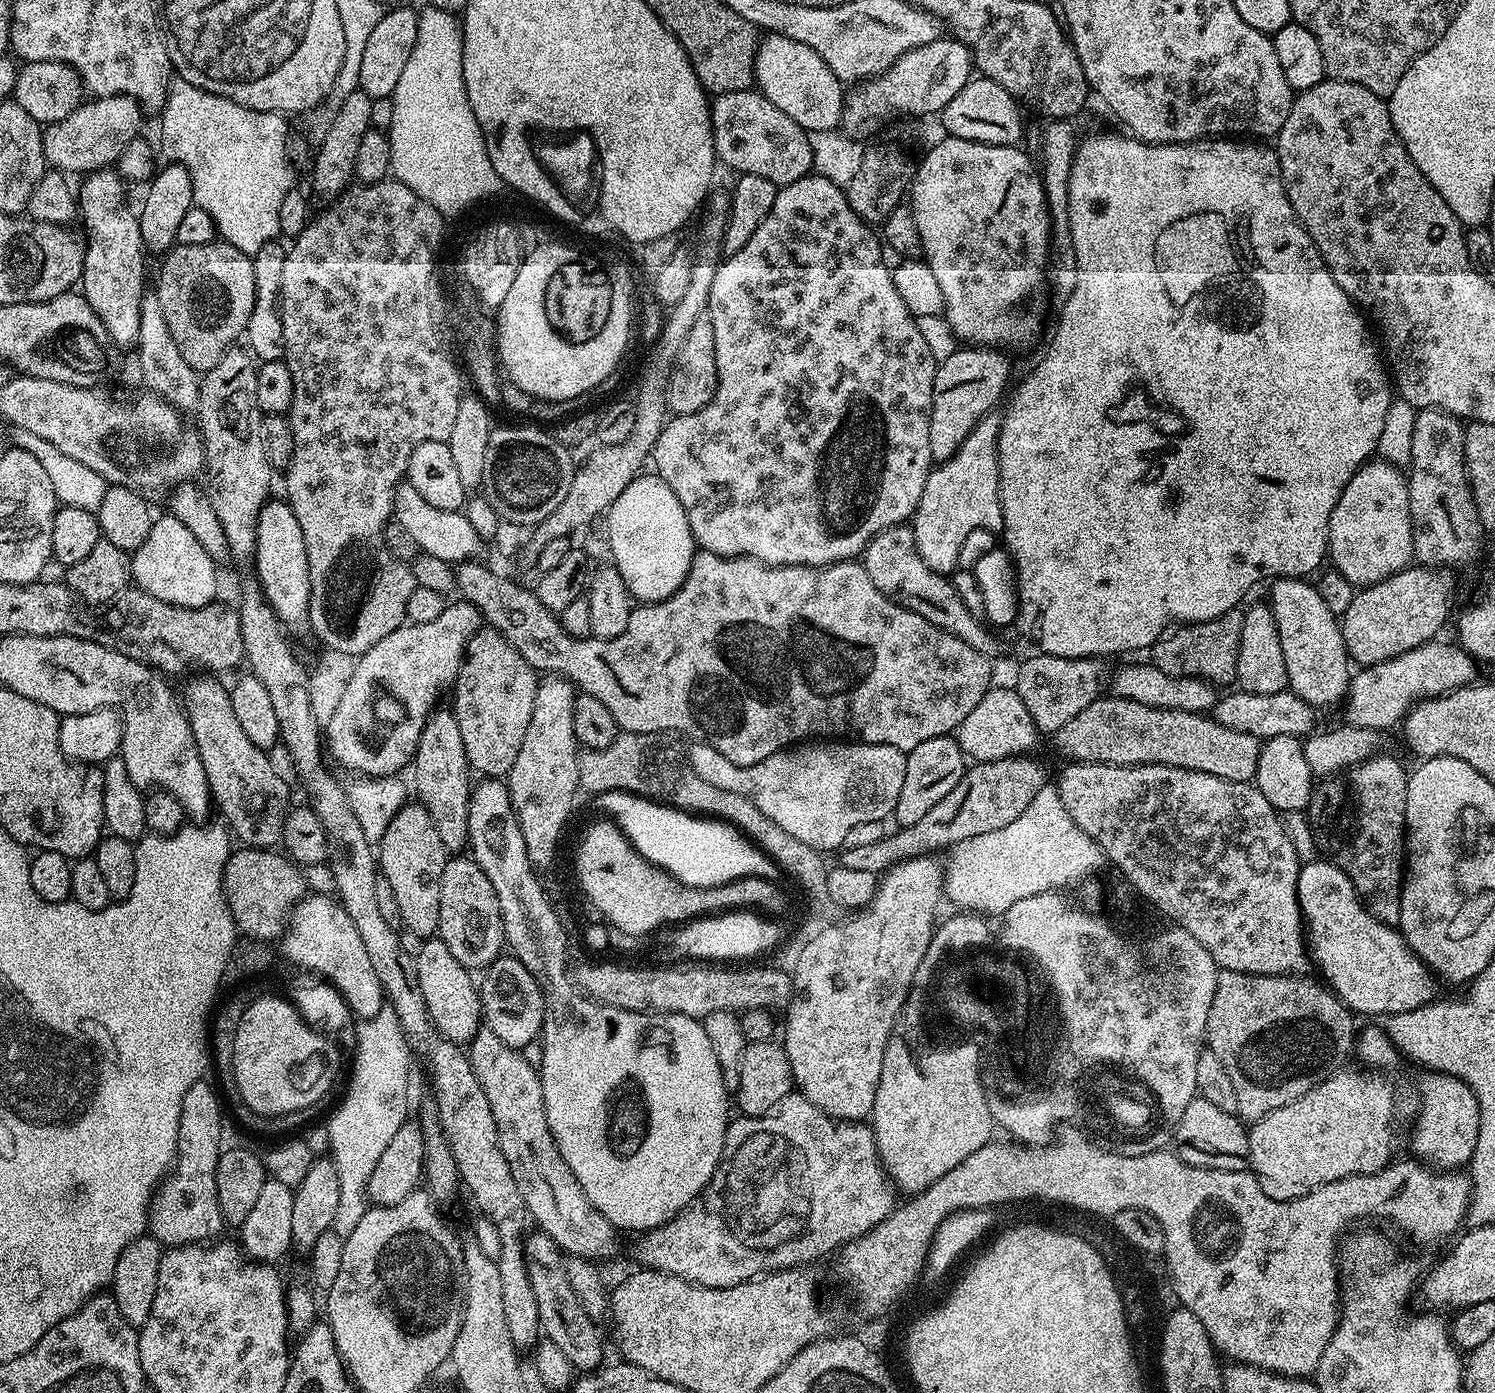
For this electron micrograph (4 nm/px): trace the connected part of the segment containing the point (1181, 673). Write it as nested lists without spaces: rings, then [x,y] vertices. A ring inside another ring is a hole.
[[[1234,607],[1225,616],[1213,620],[1185,623],[1177,627],[1180,628],[1177,632],[1169,631],[1152,645],[1150,663],[1162,670],[1162,674],[1178,678],[1198,678],[1208,681],[1213,686],[1233,683],[1238,670],[1238,650],[1242,642],[1243,621],[1244,612],[1239,607]]]

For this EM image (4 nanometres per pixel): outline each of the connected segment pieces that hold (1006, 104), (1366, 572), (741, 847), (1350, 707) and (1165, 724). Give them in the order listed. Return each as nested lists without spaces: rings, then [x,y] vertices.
[[[973,78],[950,98],[950,102],[944,107],[942,119],[944,119],[944,132],[950,136],[957,136],[970,142],[979,144],[993,144],[994,146],[1016,146],[1021,142],[1020,135],[1024,132],[1024,120],[1020,117],[1020,108],[1017,97],[998,86],[998,82]]]
[[[1383,458],[1369,459],[1356,471],[1354,478],[1346,482],[1346,490],[1342,490],[1328,519],[1328,556],[1330,564],[1332,560],[1333,566],[1355,586],[1377,584],[1413,563],[1414,534],[1410,518],[1408,477],[1397,465]]]
[[[602,792],[595,797],[596,804],[605,812],[605,817],[611,818],[620,827],[624,837],[631,842],[640,855],[658,868],[665,868],[671,876],[676,876],[682,882],[699,888],[709,888],[719,884],[728,884],[732,880],[743,880],[745,876],[757,878],[772,878],[777,875],[775,864],[760,848],[757,848],[739,828],[725,824],[715,818],[701,818],[696,814],[681,812],[678,808],[670,808],[666,804],[657,804],[644,796],[635,796],[633,792]]]
[[[1443,639],[1429,640],[1406,654],[1398,654],[1386,662],[1369,664],[1351,677],[1348,695],[1343,701],[1344,716],[1354,728],[1369,728],[1383,733],[1401,723],[1412,709],[1413,704],[1430,696],[1441,696],[1456,688],[1467,688],[1477,679],[1477,661],[1464,651],[1459,643],[1443,644]]]
[[[1111,694],[1090,702],[1082,714],[1070,718],[1062,730],[1054,733],[1054,740],[1068,762],[1165,764],[1245,782],[1253,779],[1262,745],[1254,734],[1230,730],[1230,726],[1222,726],[1211,715],[1142,706],[1142,702],[1130,702]]]

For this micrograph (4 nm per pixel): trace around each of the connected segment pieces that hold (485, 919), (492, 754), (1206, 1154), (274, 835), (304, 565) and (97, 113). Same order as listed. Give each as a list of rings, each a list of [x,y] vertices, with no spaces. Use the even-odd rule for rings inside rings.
[[[460,854],[450,858],[442,870],[439,939],[450,946],[450,954],[469,970],[483,970],[496,961],[505,947],[504,923],[498,894],[475,860]]]
[[[482,626],[470,638],[451,693],[450,711],[456,716],[468,767],[473,773],[481,772],[479,775],[484,778],[507,777],[518,758],[518,750],[522,750],[530,714],[534,714],[537,683],[536,669],[506,642],[499,630]]]
[[[1197,1098],[1190,1102],[1190,1106],[1186,1106],[1182,1118],[1174,1125],[1174,1151],[1187,1164],[1243,1172],[1250,1164],[1248,1134],[1249,1129],[1242,1123],[1239,1115],[1218,1110],[1218,1106]]]
[[[196,674],[188,684],[188,702],[186,713],[190,730],[193,731],[194,742],[197,743],[198,754],[201,756],[202,767],[209,780],[209,790],[215,807],[225,816],[231,835],[241,845],[249,848],[272,850],[281,843],[284,834],[284,817],[289,811],[288,784],[280,777],[278,769],[272,765],[272,760],[265,749],[254,746],[250,738],[242,731],[238,717],[234,714],[234,706],[230,706],[229,689],[219,684],[217,677],[212,674]]]
[[[269,499],[260,512],[254,575],[260,582],[260,589],[268,599],[268,604],[275,610],[276,617],[285,629],[293,630],[308,624],[310,566],[306,558],[306,538],[302,538],[302,526],[298,526],[294,510],[283,499]]]
[[[98,96],[87,102],[81,102],[70,114],[66,114],[66,118],[43,129],[44,159],[53,169],[65,174],[73,174],[72,172],[87,174],[107,169],[115,165],[122,150],[126,150],[126,146],[130,146],[130,142],[141,135],[140,115],[142,109],[139,102],[129,96]]]

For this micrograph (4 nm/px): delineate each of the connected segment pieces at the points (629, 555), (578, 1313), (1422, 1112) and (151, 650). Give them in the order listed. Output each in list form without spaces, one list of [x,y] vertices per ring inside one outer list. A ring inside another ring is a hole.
[[[655,474],[635,476],[606,513],[611,563],[622,574],[628,593],[640,604],[656,604],[674,595],[692,565],[694,541],[682,502]]]
[[[533,1231],[524,1242],[524,1258],[528,1262],[530,1286],[534,1286],[534,1299],[538,1302],[538,1322],[543,1339],[554,1342],[566,1358],[575,1366],[577,1373],[595,1372],[605,1363],[604,1340],[600,1337],[598,1324],[583,1309],[578,1295],[566,1276],[565,1253],[544,1232]]]
[[[1425,1071],[1423,1075],[1418,1083],[1419,1108],[1411,1125],[1411,1155],[1436,1170],[1463,1169],[1471,1161],[1478,1142],[1478,1098],[1470,1086],[1457,1082],[1453,1076],[1430,1071]]]
[[[132,586],[127,592],[123,592],[119,598],[99,613],[94,621],[94,634],[106,636],[106,647],[120,651],[140,663],[159,670],[161,673],[184,672],[187,668],[192,670],[207,670],[212,674],[228,672],[239,664],[245,663],[244,642],[242,640],[242,622],[240,613],[235,607],[228,604],[213,602],[201,608],[183,608],[162,602],[154,598],[154,594],[146,594],[141,588]]]

